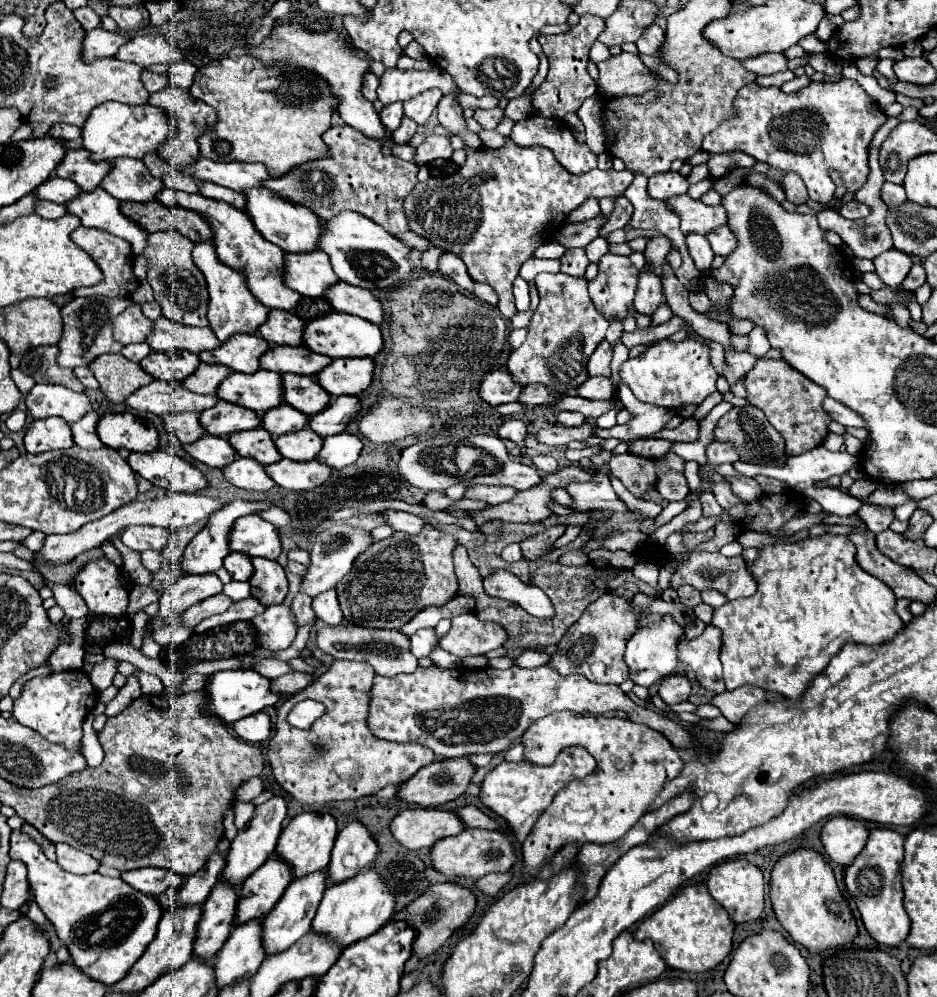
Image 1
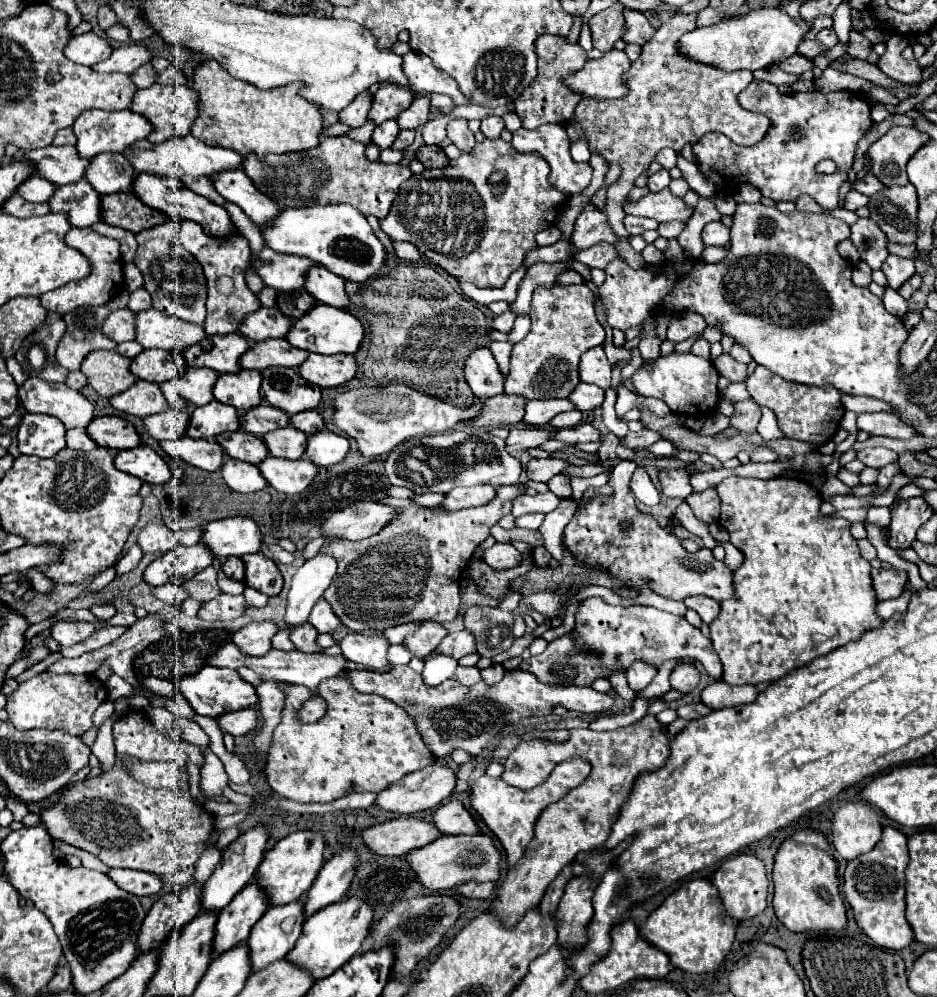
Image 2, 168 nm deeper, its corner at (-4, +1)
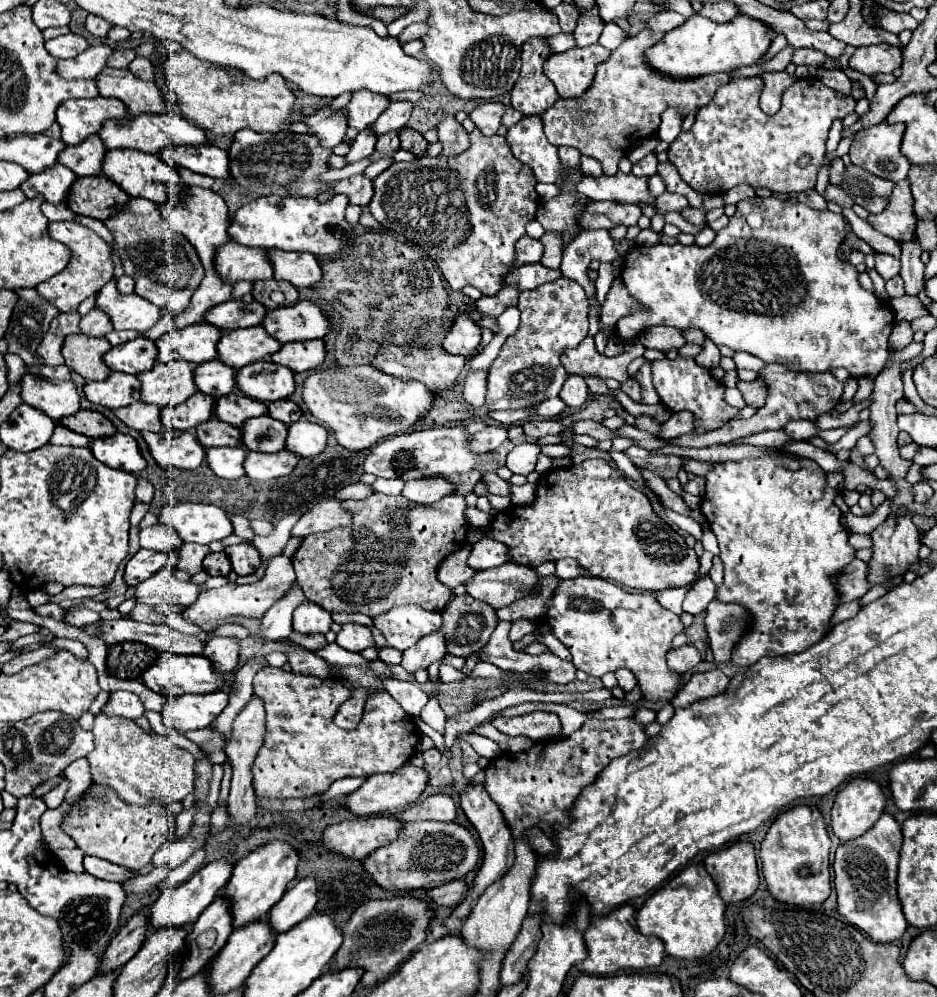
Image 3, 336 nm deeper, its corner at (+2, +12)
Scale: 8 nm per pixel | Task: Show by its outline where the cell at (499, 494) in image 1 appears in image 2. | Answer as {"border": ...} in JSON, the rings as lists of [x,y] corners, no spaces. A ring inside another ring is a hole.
{"border":[[[476,485],[476,487],[454,487],[446,493],[444,501],[438,505],[440,509],[464,509],[486,505],[494,499],[496,489],[492,485]]]}

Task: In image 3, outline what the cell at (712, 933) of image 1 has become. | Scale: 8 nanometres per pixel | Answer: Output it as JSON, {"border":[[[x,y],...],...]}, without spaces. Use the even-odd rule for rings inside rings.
{"border":[[[690,864],[688,870],[670,878],[644,902],[636,914],[636,926],[644,936],[658,936],[670,956],[694,960],[708,956],[720,944],[726,930],[724,910],[726,904],[720,898],[710,874],[704,870],[704,866]]]}

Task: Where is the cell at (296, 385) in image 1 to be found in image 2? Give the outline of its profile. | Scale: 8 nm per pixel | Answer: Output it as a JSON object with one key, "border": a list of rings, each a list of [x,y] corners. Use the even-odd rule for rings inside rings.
{"border":[[[268,367],[260,375],[264,401],[288,415],[314,409],[320,403],[320,387],[306,383],[294,369]]]}

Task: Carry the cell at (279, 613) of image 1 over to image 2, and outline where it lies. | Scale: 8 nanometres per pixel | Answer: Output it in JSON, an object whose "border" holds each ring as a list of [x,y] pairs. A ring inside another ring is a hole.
{"border":[[[260,621],[260,623],[250,623],[244,629],[236,631],[230,639],[236,647],[240,647],[240,651],[248,657],[260,657],[264,653],[268,653],[270,647],[270,639],[272,635],[276,635],[276,625],[272,621]]]}

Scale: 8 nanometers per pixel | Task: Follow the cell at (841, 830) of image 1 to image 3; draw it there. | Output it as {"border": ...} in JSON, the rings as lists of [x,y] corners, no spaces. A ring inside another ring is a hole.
{"border":[[[856,778],[836,794],[832,806],[832,832],[842,842],[866,834],[880,818],[886,796],[874,780]]]}

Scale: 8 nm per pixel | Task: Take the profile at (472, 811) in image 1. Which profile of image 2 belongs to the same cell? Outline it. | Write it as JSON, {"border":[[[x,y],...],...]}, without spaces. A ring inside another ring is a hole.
{"border":[[[450,799],[448,803],[440,805],[432,815],[432,823],[436,825],[440,833],[446,833],[446,835],[476,835],[478,833],[476,821],[458,799]]]}

